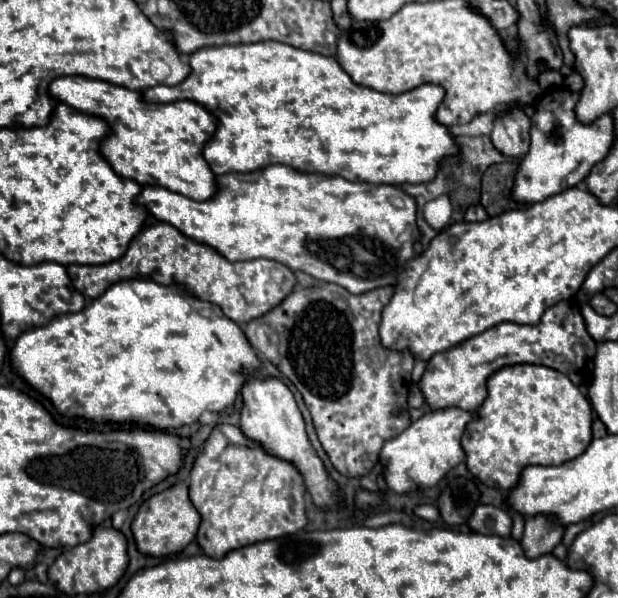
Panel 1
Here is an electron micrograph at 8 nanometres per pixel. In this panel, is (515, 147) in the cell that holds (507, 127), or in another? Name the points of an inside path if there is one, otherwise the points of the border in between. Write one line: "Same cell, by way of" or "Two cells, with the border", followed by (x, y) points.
Same cell, by way of (516, 143)

